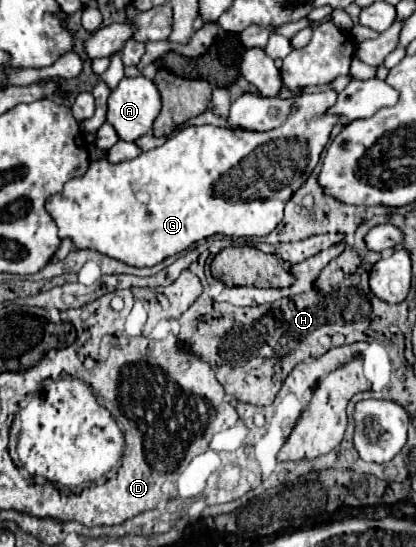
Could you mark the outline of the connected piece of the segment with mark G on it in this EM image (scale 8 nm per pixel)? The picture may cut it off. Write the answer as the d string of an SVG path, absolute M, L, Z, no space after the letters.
M327 90L327 92L319 92L319 94L303 94L297 102L295 102L295 114L291 114L287 118L287 122L279 128L273 128L269 132L247 132L247 130L237 130L237 128L215 128L215 126L185 126L179 128L177 132L173 132L167 142L159 148L153 148L149 152L141 152L137 158L127 160L127 162L119 162L119 164L111 164L107 160L95 160L91 162L89 170L85 176L81 178L73 178L71 182L65 184L63 192L49 196L45 210L49 212L49 216L55 220L55 224L59 226L59 238L69 238L73 242L75 250L97 250L109 258L115 258L119 262L125 262L129 266L137 266L137 268L145 268L145 266L155 266L159 262L163 262L169 256L177 256L179 252L187 250L191 244L209 238L213 234L221 234L221 236L267 236L283 218L283 206L285 202L291 198L291 194L295 190L299 190L299 186L309 178L311 170L317 166L319 156L325 148L325 144L329 142L329 134L333 130L333 126L337 124L339 118L325 114L329 106L335 104L337 92Z

